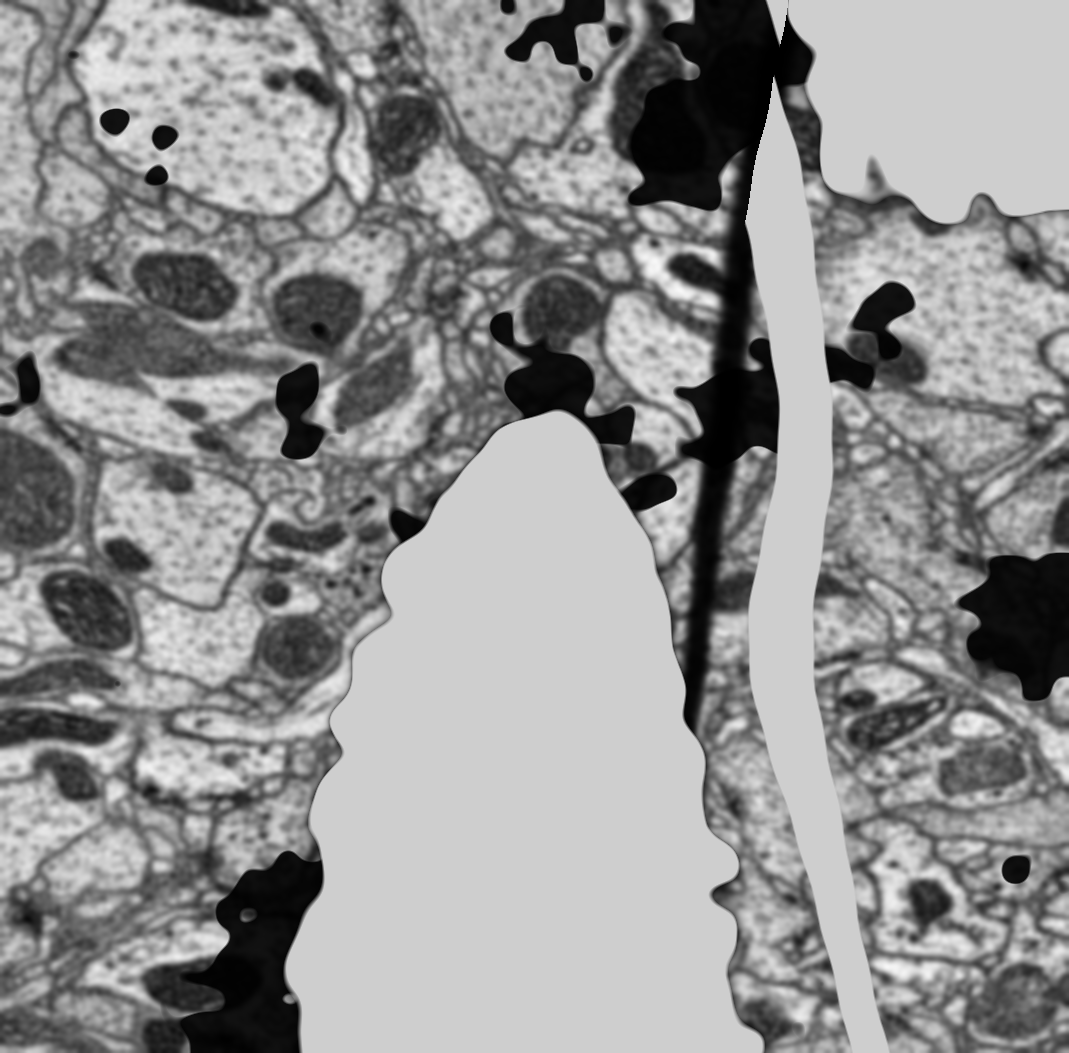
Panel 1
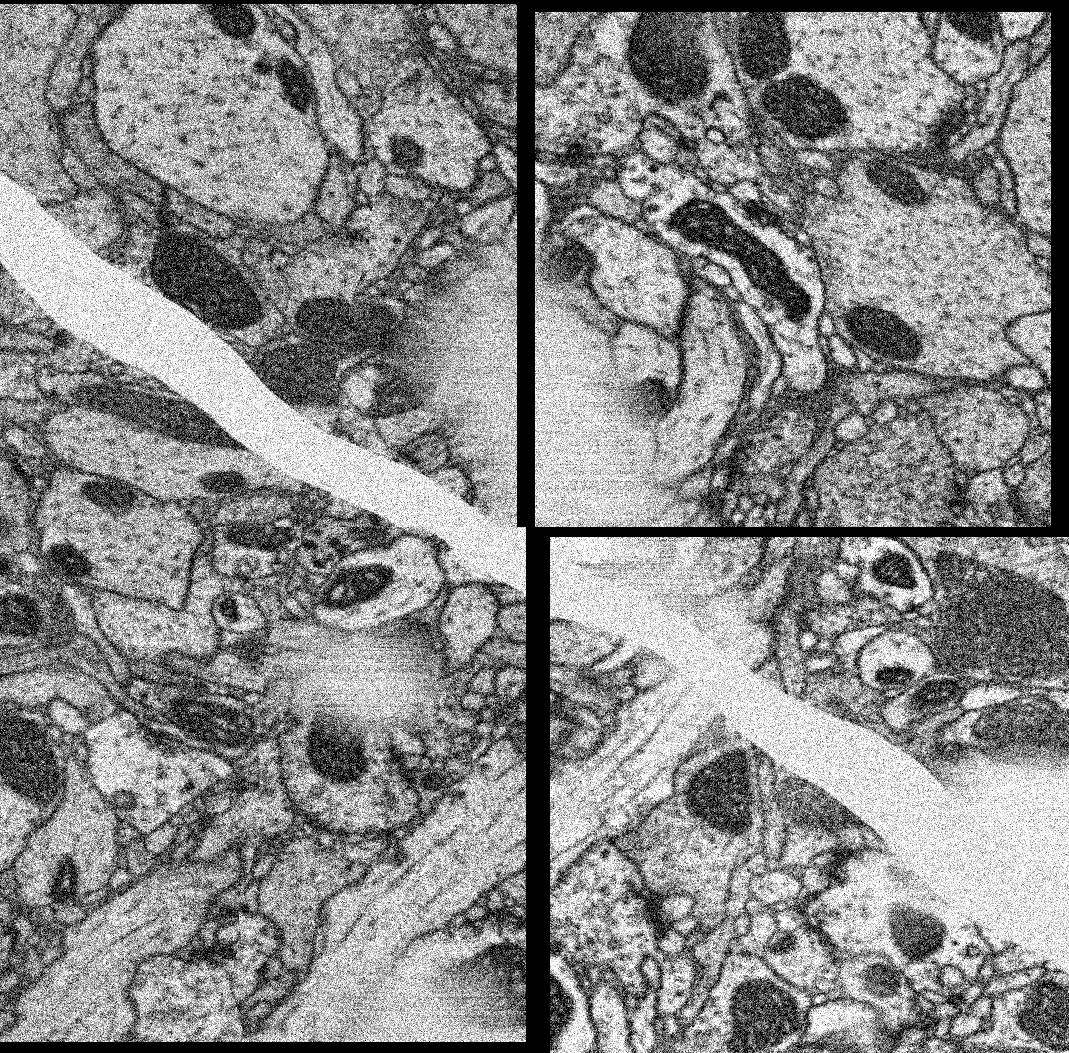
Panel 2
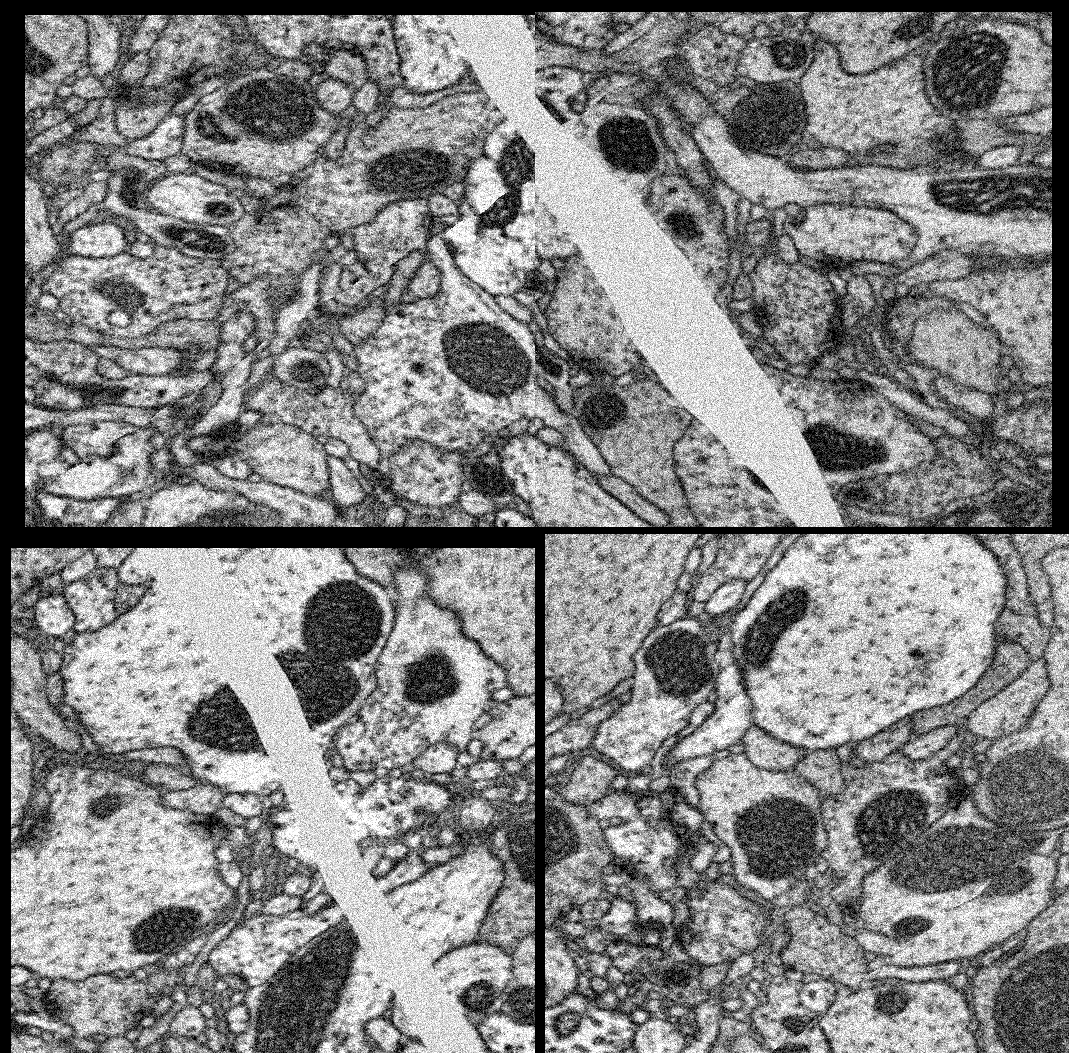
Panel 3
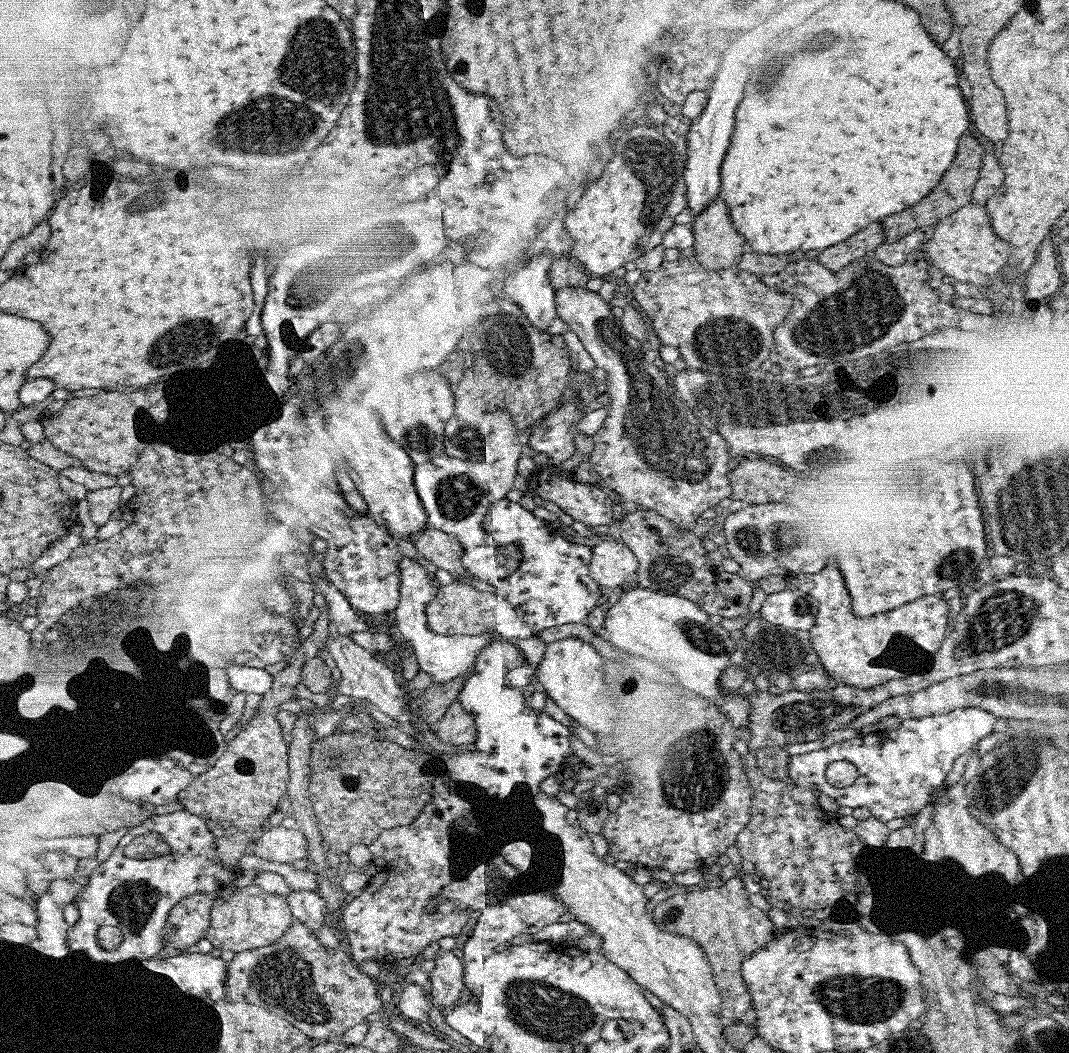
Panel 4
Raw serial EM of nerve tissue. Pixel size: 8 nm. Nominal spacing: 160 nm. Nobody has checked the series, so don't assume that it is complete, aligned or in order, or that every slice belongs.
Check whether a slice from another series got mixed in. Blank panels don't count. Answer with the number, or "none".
none

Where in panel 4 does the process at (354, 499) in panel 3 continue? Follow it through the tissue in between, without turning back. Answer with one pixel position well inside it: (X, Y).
(307, 907)

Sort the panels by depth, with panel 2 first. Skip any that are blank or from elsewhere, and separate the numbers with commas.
2, 4, 1, 3

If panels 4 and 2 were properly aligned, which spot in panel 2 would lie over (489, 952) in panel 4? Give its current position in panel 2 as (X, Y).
(563, 951)

